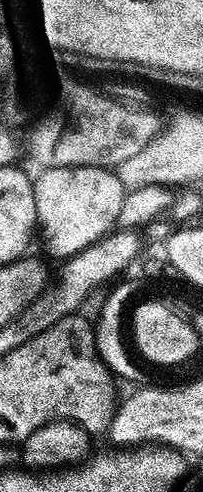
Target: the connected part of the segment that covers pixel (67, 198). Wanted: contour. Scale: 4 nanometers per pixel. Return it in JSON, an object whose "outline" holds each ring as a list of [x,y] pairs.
{"outline":[[[57,167],[45,168],[36,177],[33,183],[35,194],[37,223],[39,236],[45,239],[45,248],[53,256],[58,256],[58,261],[64,262],[70,256],[79,254],[87,246],[97,240],[102,240],[118,227],[117,218],[127,190],[112,169],[99,167]]]}

